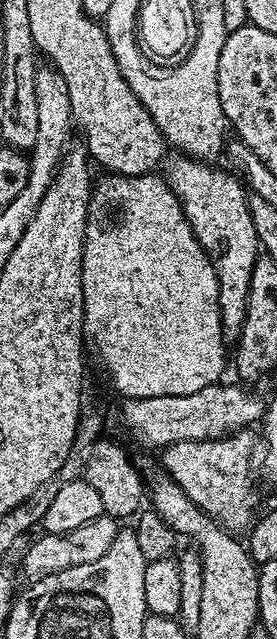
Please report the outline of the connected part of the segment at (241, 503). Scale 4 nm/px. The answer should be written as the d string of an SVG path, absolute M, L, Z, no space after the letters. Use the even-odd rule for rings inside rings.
M241 430L230 436L223 436L221 440L190 440L188 442L174 442L171 446L163 449L163 471L169 478L205 512L211 520L215 520L221 528L228 529L233 534L240 534L253 523L252 511L256 508L260 496L256 493L256 484L252 481L252 447L257 447L258 440L252 437L253 433Z

